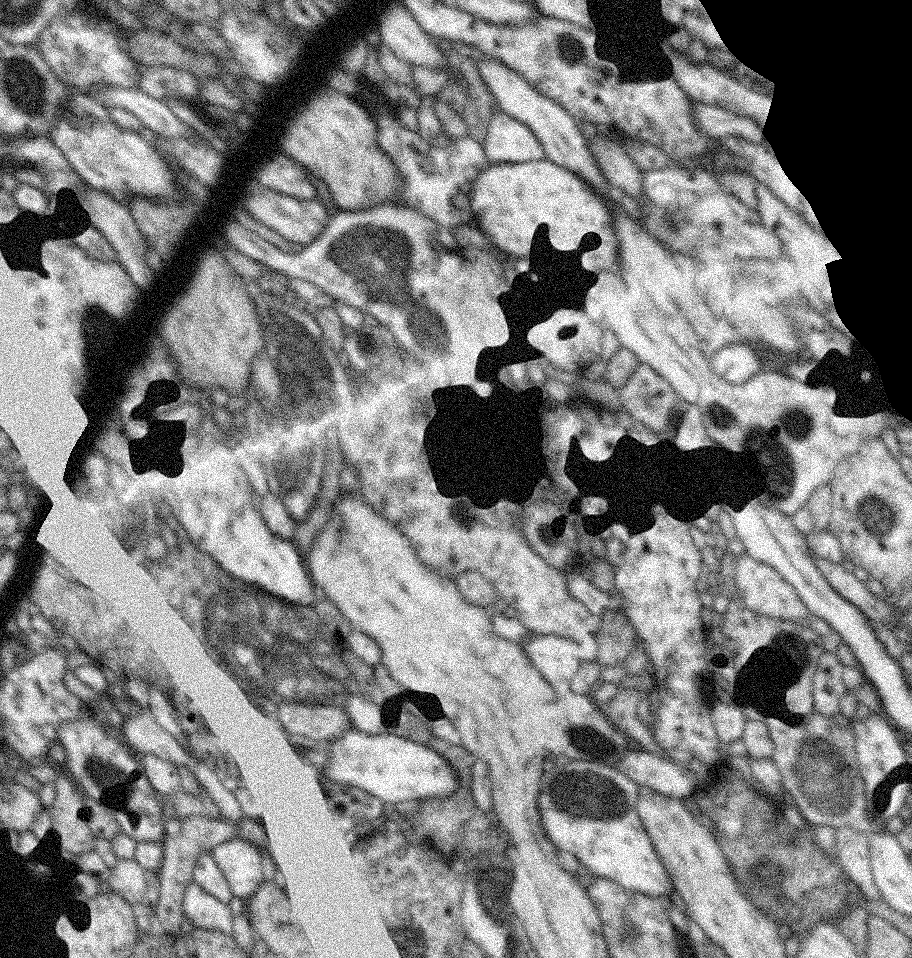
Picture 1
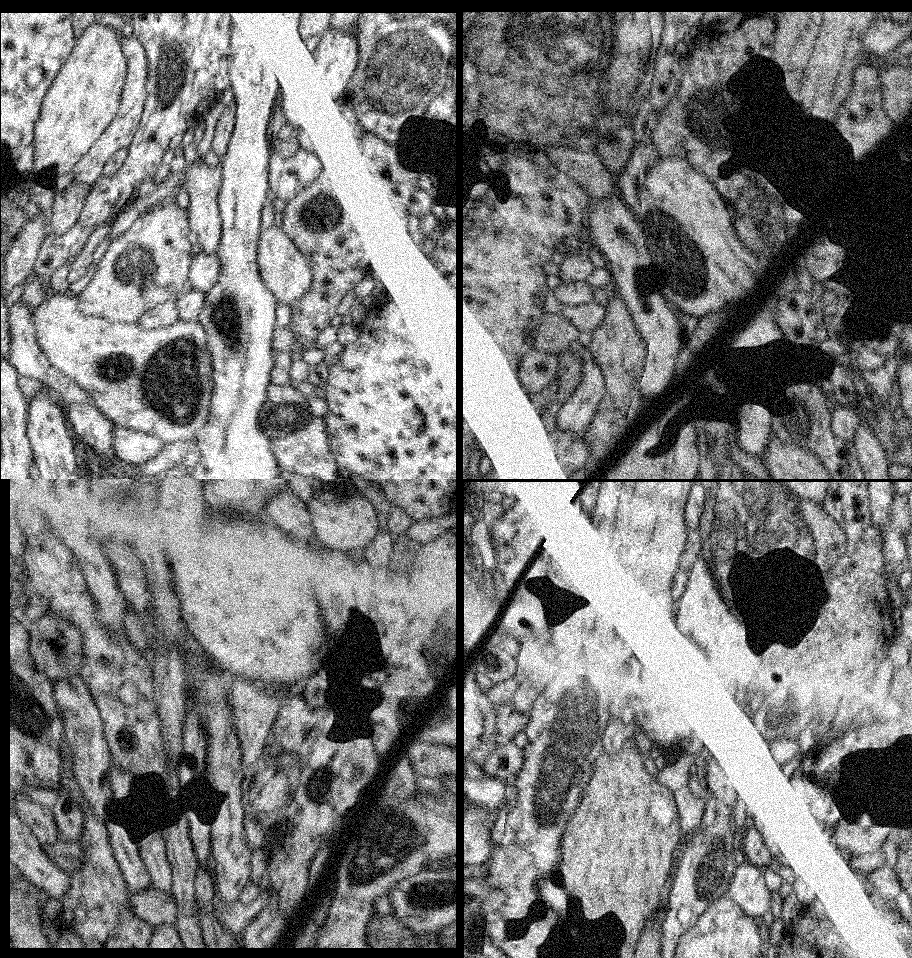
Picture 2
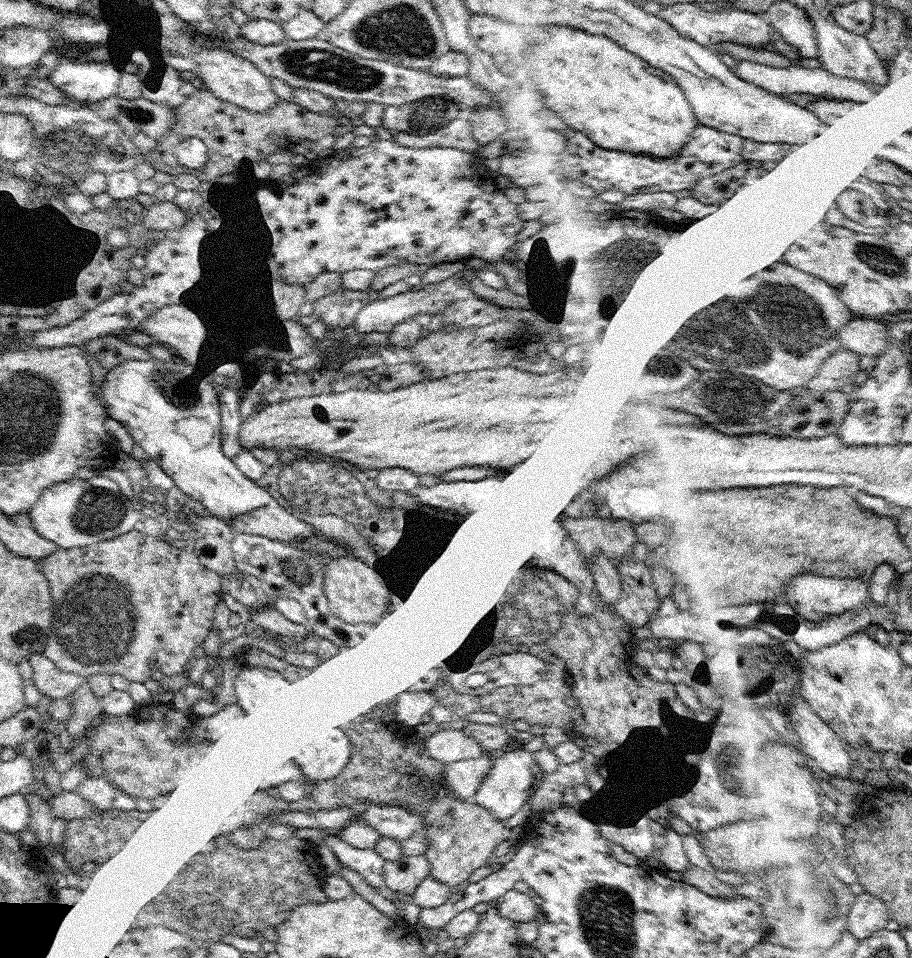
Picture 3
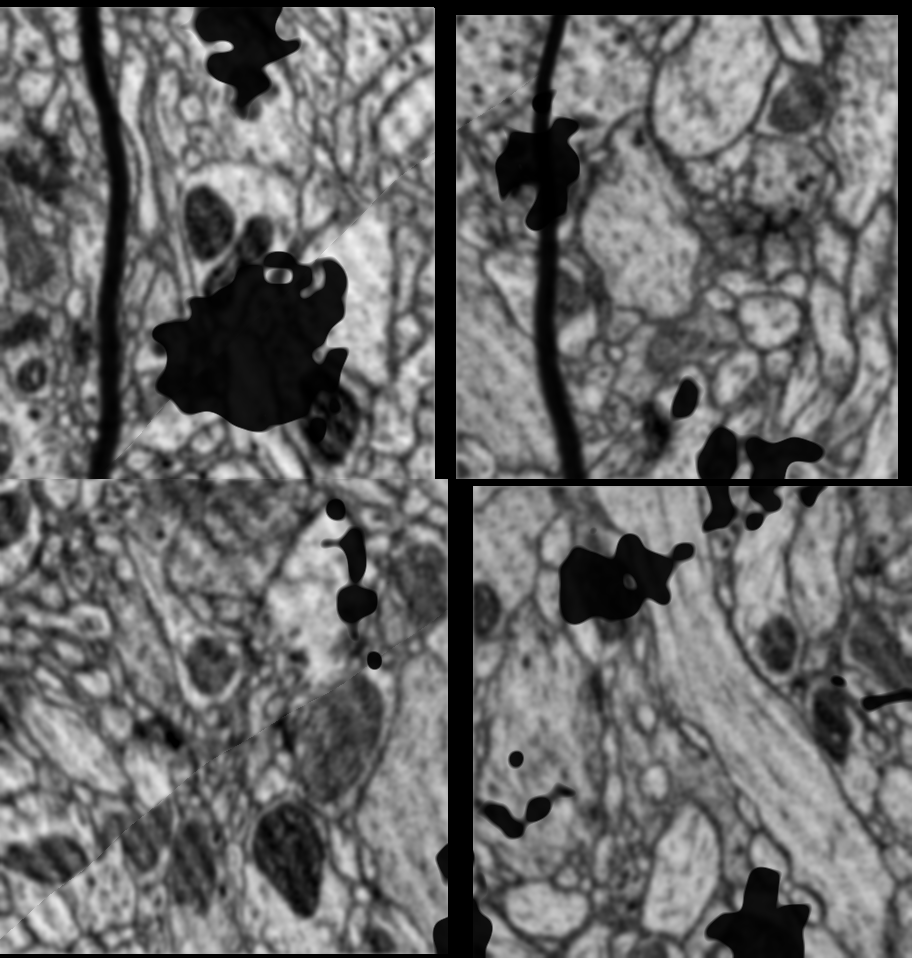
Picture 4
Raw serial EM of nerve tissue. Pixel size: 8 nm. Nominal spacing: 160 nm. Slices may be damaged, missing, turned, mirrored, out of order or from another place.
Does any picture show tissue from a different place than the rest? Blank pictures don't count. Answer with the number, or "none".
none

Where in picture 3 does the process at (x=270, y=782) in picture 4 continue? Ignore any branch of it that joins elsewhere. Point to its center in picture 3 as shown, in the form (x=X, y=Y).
(x=818, y=739)

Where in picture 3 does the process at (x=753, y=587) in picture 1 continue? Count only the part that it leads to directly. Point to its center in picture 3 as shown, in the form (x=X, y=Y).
(x=235, y=78)

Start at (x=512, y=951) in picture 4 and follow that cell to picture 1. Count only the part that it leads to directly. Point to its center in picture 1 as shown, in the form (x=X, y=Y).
(x=208, y=874)

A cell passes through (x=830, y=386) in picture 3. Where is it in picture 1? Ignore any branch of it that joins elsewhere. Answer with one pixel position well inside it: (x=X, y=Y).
(x=297, y=221)

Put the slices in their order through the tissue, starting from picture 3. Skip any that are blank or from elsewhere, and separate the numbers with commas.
3, 2, 1, 4

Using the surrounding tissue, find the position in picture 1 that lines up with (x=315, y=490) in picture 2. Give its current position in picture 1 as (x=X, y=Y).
(x=606, y=342)

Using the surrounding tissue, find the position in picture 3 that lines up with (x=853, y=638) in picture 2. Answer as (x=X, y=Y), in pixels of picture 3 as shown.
(x=590, y=709)

